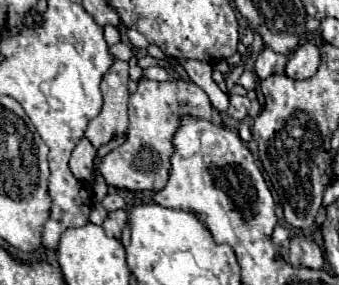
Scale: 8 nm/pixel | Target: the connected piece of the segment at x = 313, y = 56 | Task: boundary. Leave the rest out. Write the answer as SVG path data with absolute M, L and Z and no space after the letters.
M305 43L293 51L285 65L285 75L291 79L309 79L317 73L319 67L319 47Z

